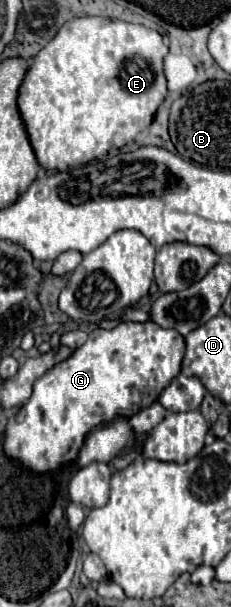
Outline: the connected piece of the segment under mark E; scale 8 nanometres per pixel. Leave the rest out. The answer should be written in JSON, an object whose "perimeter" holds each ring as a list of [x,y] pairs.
{"perimeter":[[[103,16],[69,20],[69,24],[65,24],[35,56],[35,64],[31,64],[19,88],[19,112],[25,120],[39,164],[47,170],[65,170],[77,164],[87,164],[101,154],[107,154],[113,146],[121,148],[127,142],[133,142],[137,134],[147,130],[159,104],[167,96],[167,78],[163,72],[167,54],[169,48],[163,42],[163,36],[147,26]]]}

